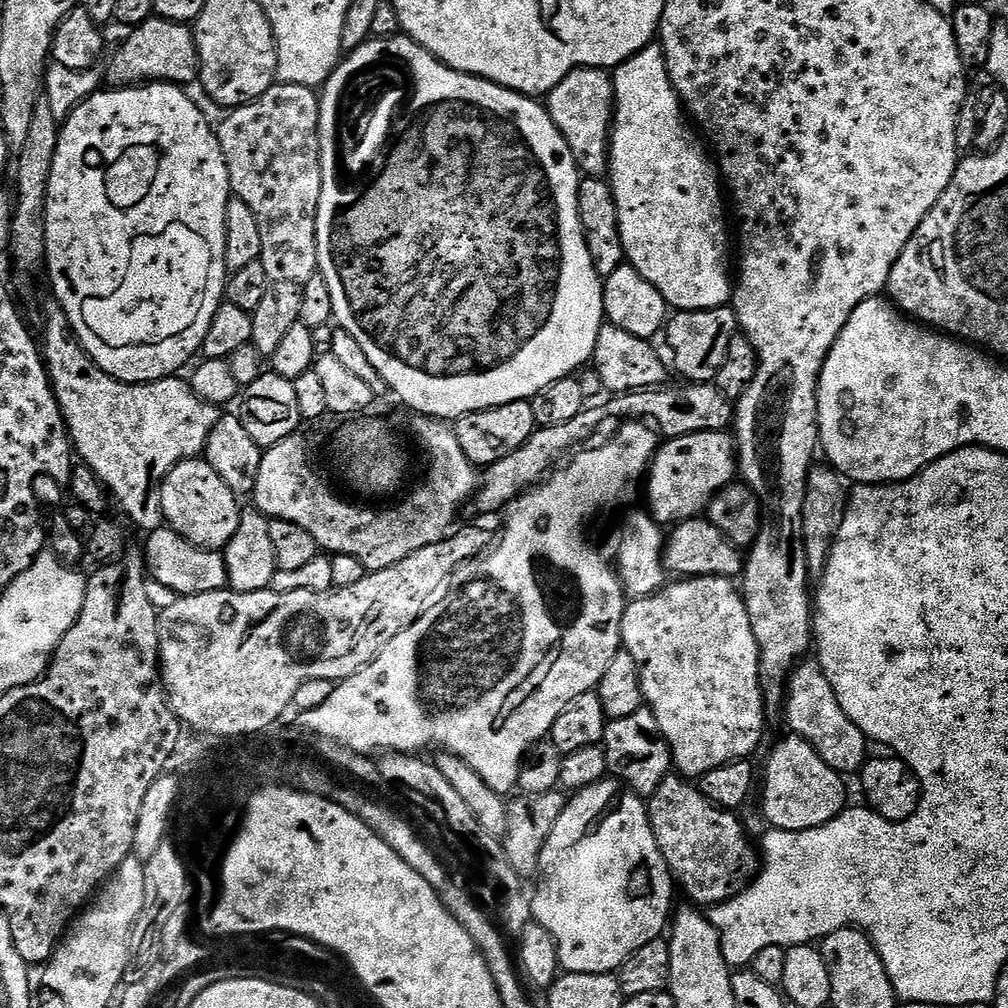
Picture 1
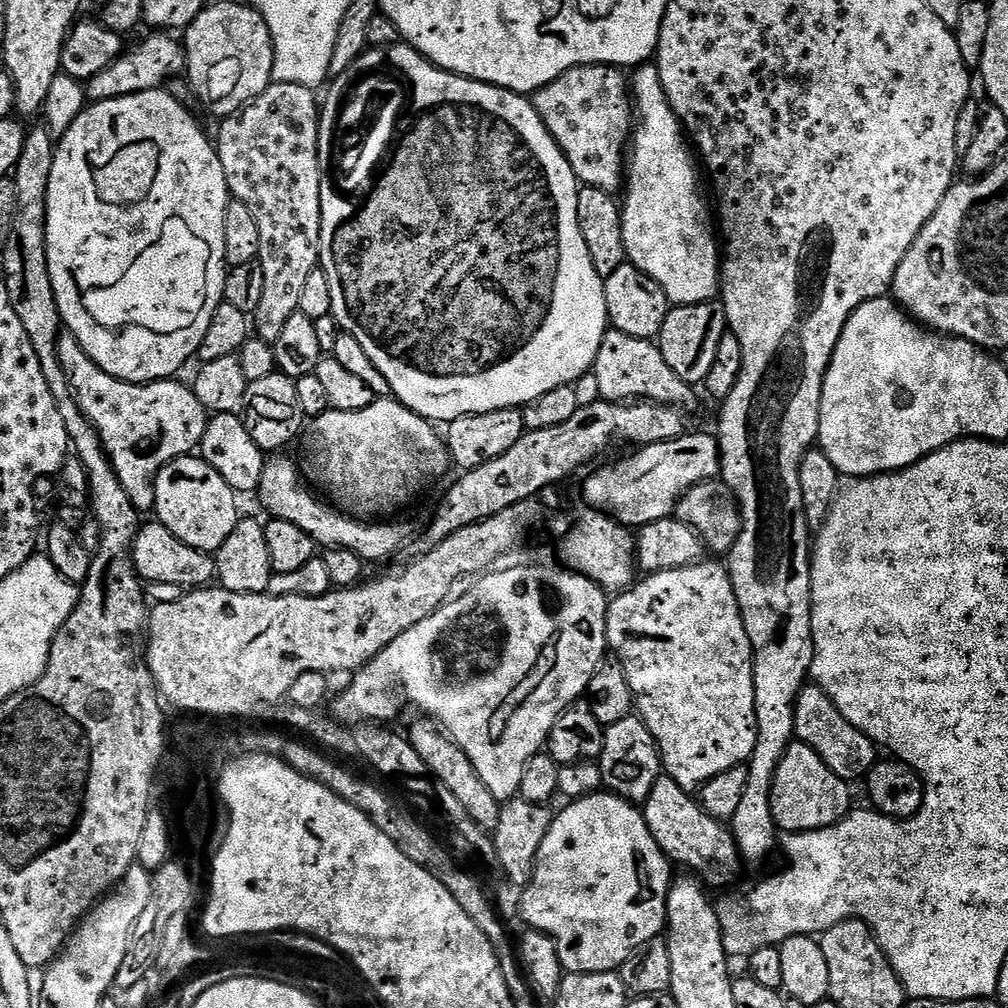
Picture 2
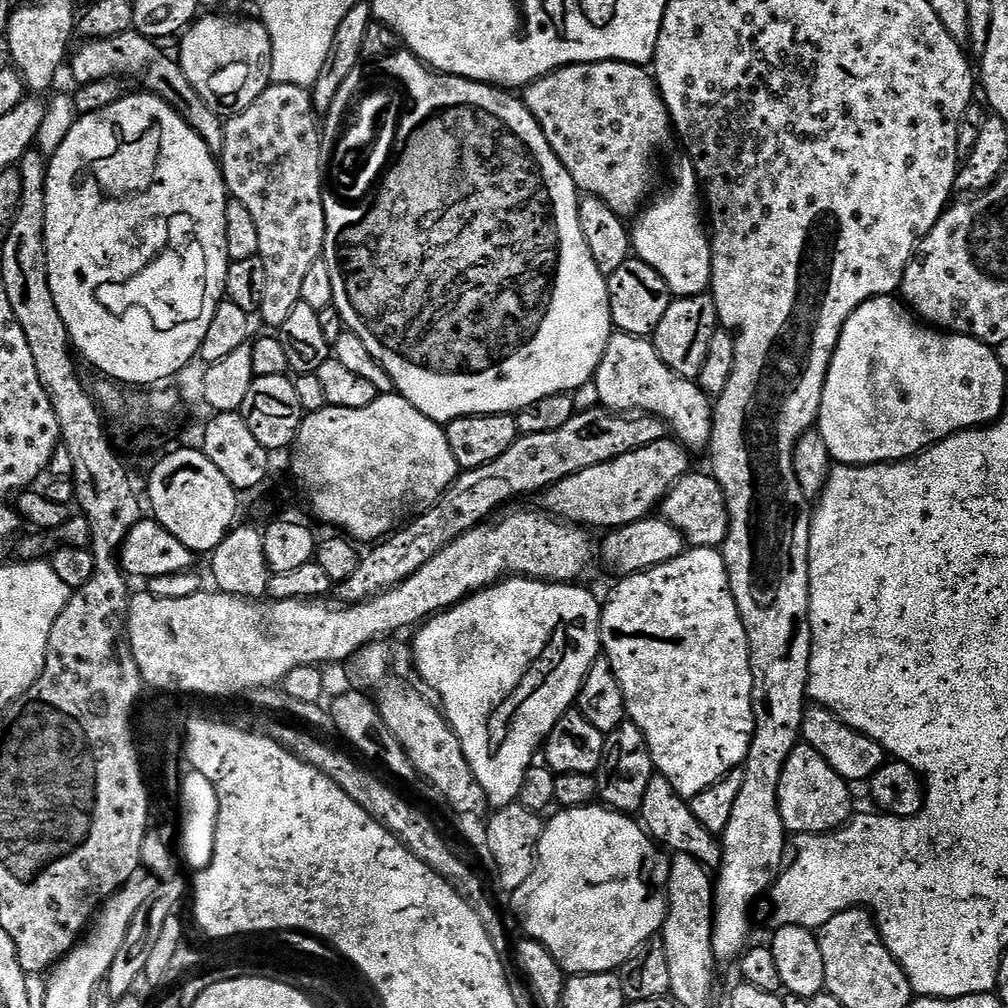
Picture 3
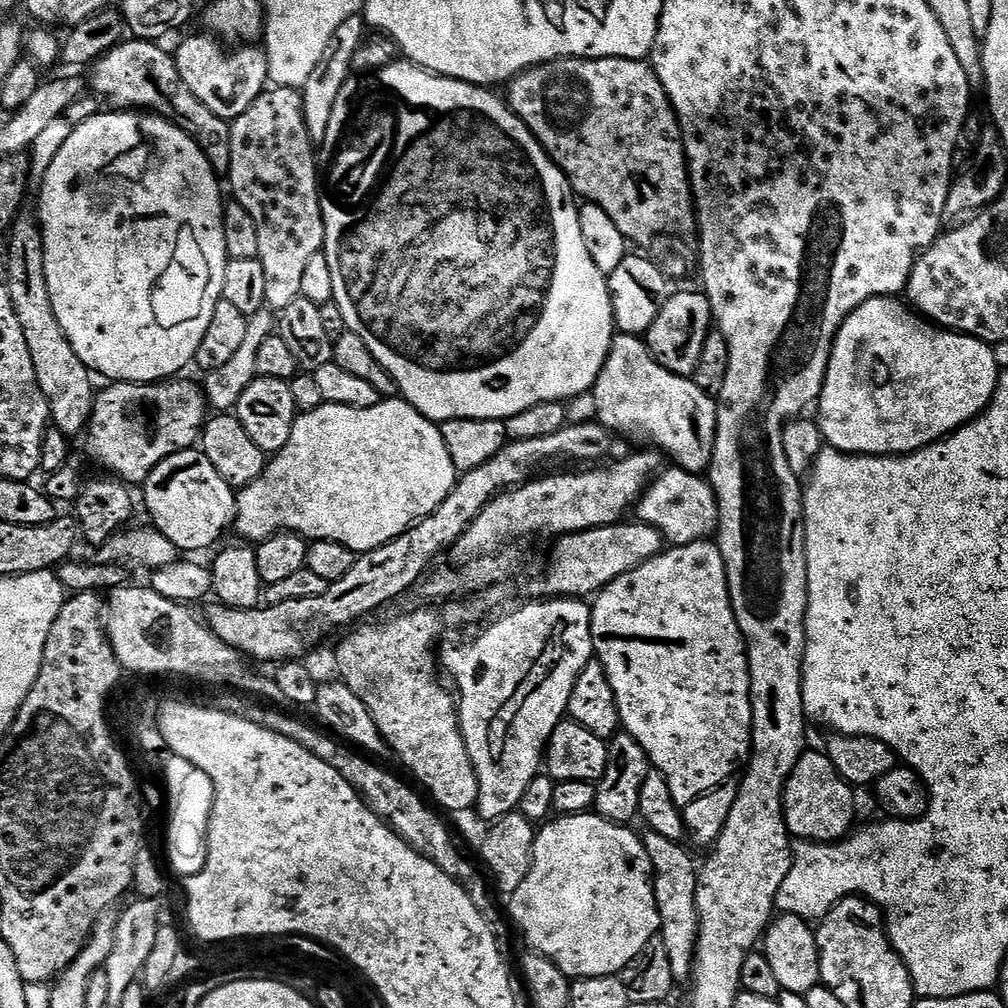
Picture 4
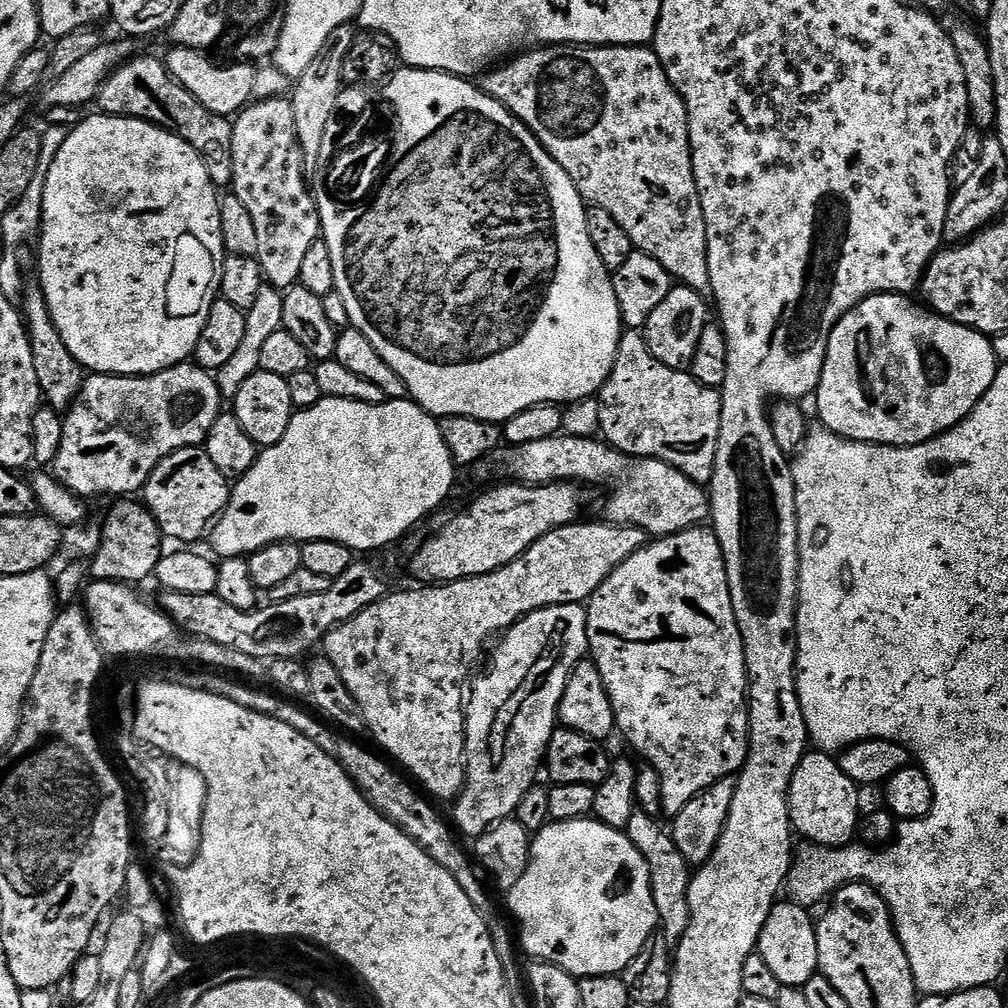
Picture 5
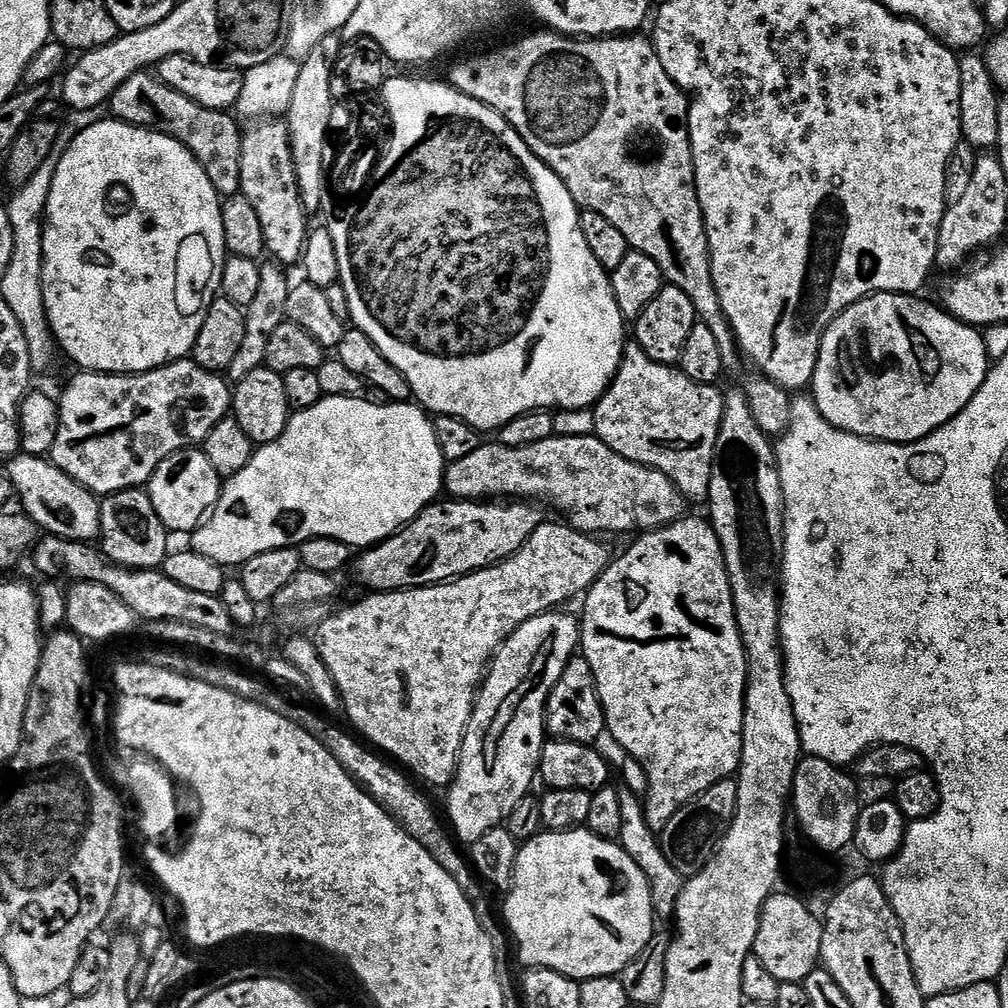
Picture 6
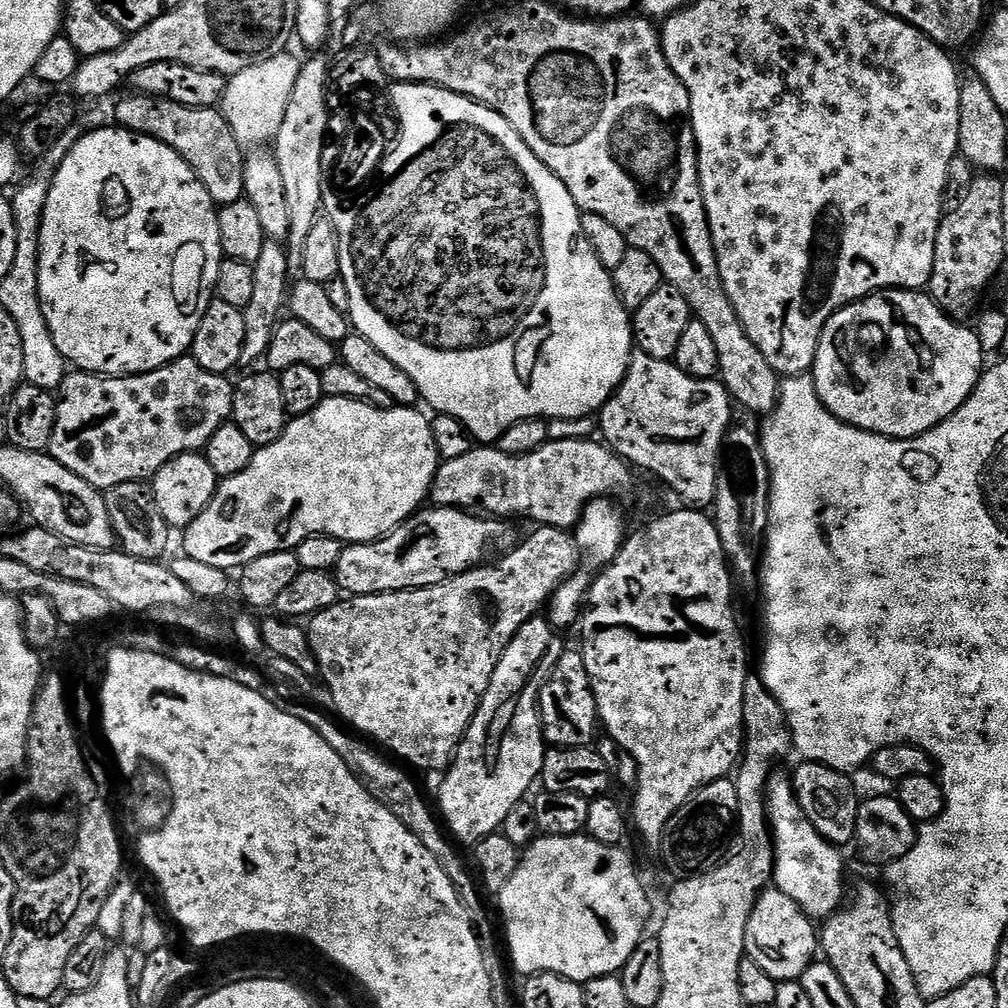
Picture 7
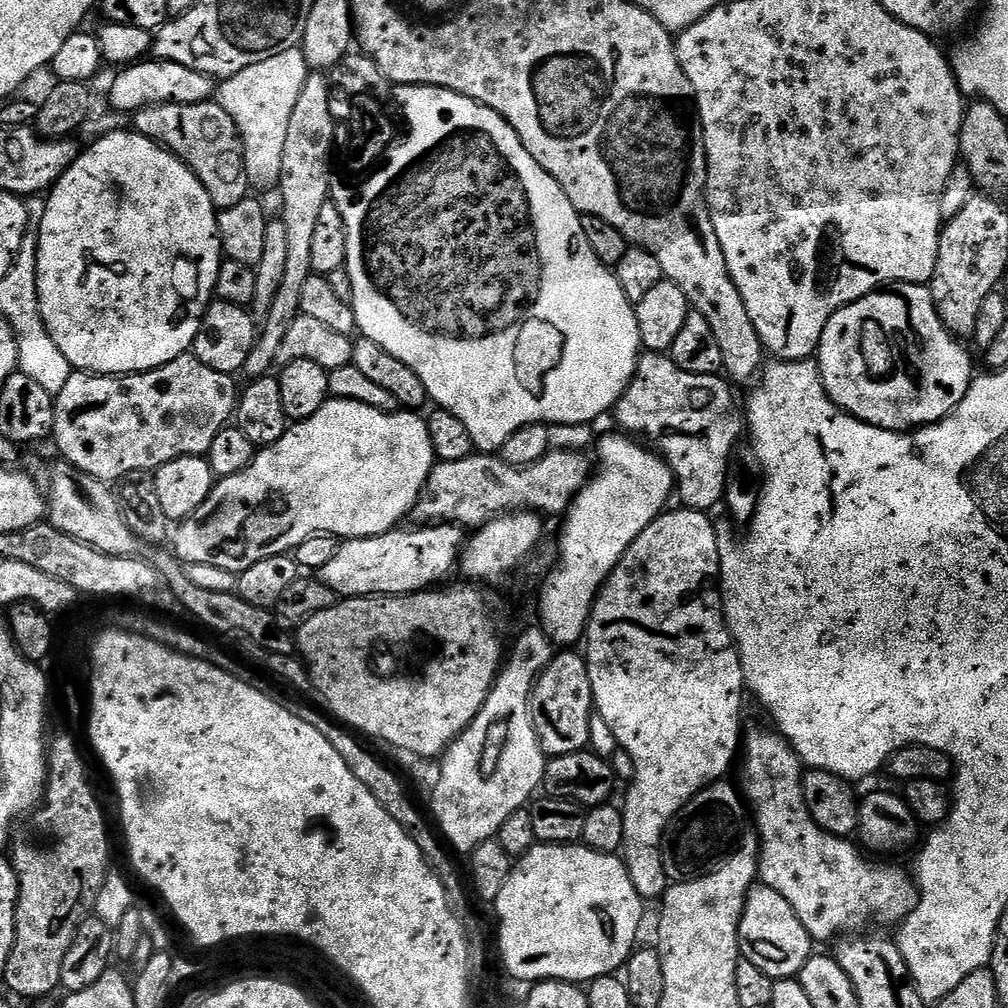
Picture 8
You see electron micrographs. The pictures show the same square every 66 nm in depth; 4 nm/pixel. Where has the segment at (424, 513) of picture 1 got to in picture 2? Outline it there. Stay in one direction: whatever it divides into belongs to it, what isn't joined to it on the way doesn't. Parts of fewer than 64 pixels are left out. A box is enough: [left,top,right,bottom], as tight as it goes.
[258,454,414,562]

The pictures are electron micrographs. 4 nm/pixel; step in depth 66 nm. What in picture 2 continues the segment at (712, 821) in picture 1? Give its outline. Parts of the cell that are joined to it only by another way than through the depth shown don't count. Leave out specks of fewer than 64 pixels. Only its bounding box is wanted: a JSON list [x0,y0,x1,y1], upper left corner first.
[642,774,742,889]

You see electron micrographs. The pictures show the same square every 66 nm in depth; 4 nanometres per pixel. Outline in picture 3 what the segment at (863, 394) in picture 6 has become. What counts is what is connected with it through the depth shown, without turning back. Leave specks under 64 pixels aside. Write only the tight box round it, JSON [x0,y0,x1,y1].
[818,295,1006,464]

